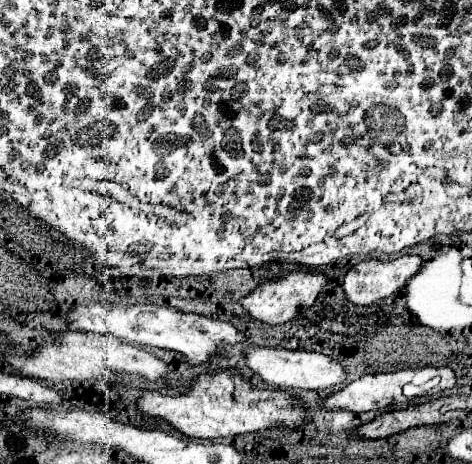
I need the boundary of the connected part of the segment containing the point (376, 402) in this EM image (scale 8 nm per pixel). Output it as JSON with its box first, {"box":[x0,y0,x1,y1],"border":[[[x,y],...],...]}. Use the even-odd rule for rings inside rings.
{"box":[320,367,456,413],"border":[[[424,367],[424,369],[404,369],[404,371],[394,371],[394,373],[376,373],[376,375],[364,375],[352,383],[348,383],[344,389],[340,391],[334,391],[330,393],[328,397],[320,399],[320,407],[326,409],[326,411],[334,411],[334,409],[344,409],[344,411],[354,411],[354,413],[360,413],[360,411],[370,411],[370,409],[382,409],[390,403],[402,403],[402,401],[408,401],[408,397],[402,395],[402,387],[406,383],[412,383],[412,385],[422,385],[426,383],[428,379],[432,377],[440,377],[440,383],[432,389],[432,395],[434,393],[440,393],[444,389],[452,389],[456,379],[454,379],[454,371],[448,369],[448,367]]]}

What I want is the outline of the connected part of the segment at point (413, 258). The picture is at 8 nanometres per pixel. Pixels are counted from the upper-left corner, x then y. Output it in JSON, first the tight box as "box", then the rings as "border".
{"box":[344,255,424,305],"border":[[[402,255],[402,257],[392,259],[392,261],[390,259],[388,261],[364,259],[358,265],[354,265],[344,277],[346,299],[354,305],[372,305],[380,299],[386,299],[394,291],[398,291],[402,285],[406,285],[410,281],[410,277],[414,277],[420,271],[422,263],[424,263],[424,259],[420,255]]]}

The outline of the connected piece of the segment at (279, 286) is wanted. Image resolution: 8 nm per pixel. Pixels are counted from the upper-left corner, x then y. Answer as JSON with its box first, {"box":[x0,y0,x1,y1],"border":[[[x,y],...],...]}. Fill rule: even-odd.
{"box":[240,271,328,325],"border":[[[290,271],[276,279],[266,279],[252,293],[248,293],[240,303],[246,307],[246,311],[254,319],[260,319],[260,321],[266,321],[272,325],[280,325],[280,323],[286,323],[292,317],[296,317],[298,305],[310,307],[316,301],[316,297],[320,295],[320,291],[326,287],[326,283],[328,283],[328,275],[322,271]]]}

